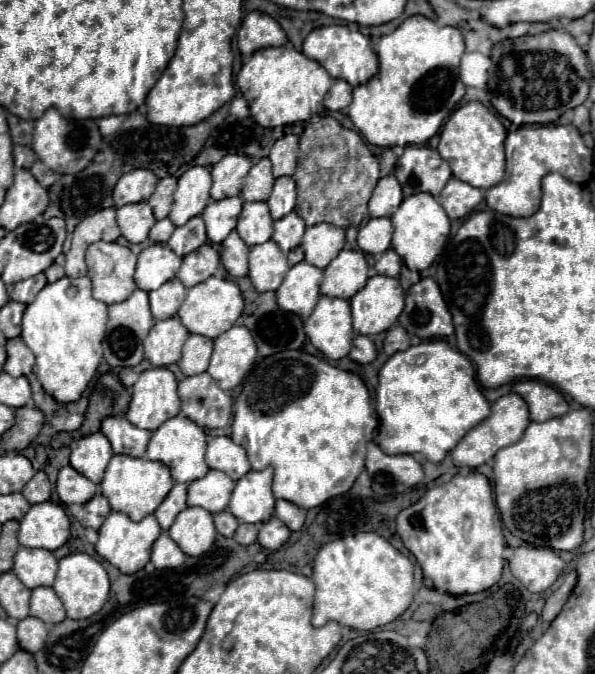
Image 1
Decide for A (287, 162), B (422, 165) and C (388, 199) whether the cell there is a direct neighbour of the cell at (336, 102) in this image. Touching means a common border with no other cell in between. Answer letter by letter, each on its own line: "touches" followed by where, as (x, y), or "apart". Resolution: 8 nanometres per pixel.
A: apart
B: apart
C: apart

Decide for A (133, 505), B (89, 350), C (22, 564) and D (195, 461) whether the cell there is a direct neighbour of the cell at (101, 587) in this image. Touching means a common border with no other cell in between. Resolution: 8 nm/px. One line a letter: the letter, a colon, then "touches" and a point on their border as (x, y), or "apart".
A: apart
B: apart
C: touches (55, 574)
D: apart

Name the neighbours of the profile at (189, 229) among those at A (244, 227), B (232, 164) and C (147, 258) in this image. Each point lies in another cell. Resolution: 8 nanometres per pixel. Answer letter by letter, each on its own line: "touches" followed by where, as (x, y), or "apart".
A: apart
B: apart
C: touches (173, 251)

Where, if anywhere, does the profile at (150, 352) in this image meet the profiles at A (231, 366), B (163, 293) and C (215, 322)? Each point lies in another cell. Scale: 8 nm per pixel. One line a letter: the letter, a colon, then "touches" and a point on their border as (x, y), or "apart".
A: apart
B: touches (165, 319)
C: touches (183, 324)

